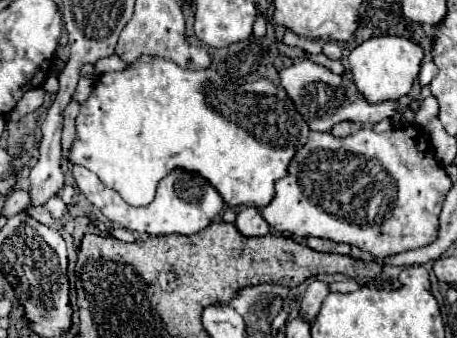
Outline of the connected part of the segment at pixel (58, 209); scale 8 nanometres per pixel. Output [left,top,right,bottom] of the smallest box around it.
[44,196,67,218]

